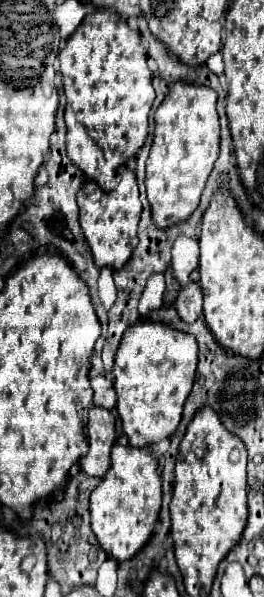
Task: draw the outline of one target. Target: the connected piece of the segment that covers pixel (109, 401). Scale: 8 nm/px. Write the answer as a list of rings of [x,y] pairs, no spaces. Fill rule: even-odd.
[[[94,375],[90,379],[90,385],[94,389],[94,405],[104,409],[112,409],[116,405],[116,393],[110,379],[106,379],[104,375]]]

